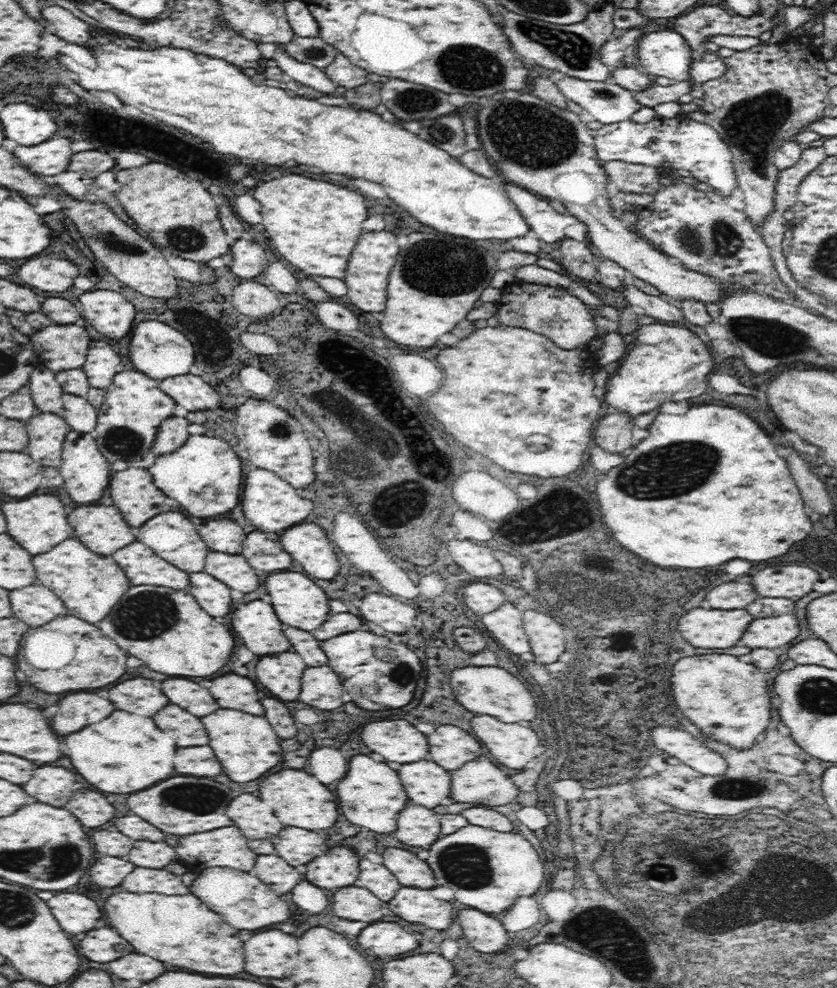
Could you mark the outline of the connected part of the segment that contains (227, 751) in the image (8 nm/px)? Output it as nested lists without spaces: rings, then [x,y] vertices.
[[[220,708],[210,716],[204,716],[202,722],[206,726],[210,746],[214,748],[214,754],[222,764],[224,774],[238,784],[258,780],[262,774],[266,774],[282,760],[280,736],[276,736],[276,730],[266,720],[266,716],[250,716],[246,712]]]

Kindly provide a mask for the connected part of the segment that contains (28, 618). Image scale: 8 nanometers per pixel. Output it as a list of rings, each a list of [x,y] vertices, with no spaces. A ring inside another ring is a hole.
[[[32,584],[28,588],[20,588],[10,592],[12,602],[12,616],[26,622],[28,626],[44,626],[52,622],[58,616],[70,614],[70,610],[64,606],[64,602],[46,586]]]

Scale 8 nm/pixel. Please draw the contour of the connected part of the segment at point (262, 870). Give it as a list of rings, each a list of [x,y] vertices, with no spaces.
[[[274,854],[272,856],[258,856],[252,874],[256,878],[260,878],[264,884],[268,884],[278,894],[288,894],[304,878],[284,858],[274,856]]]

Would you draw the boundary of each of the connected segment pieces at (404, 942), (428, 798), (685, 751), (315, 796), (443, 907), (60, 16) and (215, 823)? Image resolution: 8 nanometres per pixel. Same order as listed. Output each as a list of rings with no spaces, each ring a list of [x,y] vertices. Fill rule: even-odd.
[[[374,922],[368,928],[362,930],[358,936],[358,942],[364,950],[370,950],[372,954],[390,954],[400,956],[414,948],[418,948],[418,940],[414,934],[406,932],[396,922]]]
[[[418,760],[416,764],[404,764],[398,774],[408,798],[420,806],[434,808],[450,794],[450,772],[434,762]]]
[[[654,728],[650,734],[656,748],[664,750],[668,756],[678,758],[682,764],[704,772],[704,774],[722,774],[728,764],[724,764],[724,756],[718,748],[706,748],[698,740],[694,740],[684,730],[674,728]]]
[[[282,770],[278,774],[272,774],[270,778],[262,780],[258,784],[258,796],[278,812],[278,820],[282,820],[282,826],[298,826],[306,830],[324,830],[336,824],[338,812],[336,812],[336,800],[334,794],[320,784],[314,776],[306,772],[296,770]]]
[[[404,886],[390,900],[390,910],[414,924],[424,924],[426,928],[446,930],[454,920],[454,910],[448,902],[436,900],[430,890]]]
[[[48,6],[42,10],[42,16],[54,24],[56,34],[60,38],[64,38],[70,44],[76,46],[88,46],[88,42],[92,42],[92,34],[90,34],[90,26],[82,20],[78,20],[76,16],[72,16],[68,10],[60,8],[60,6]]]
[[[178,776],[162,780],[142,792],[130,794],[126,798],[126,804],[136,816],[160,828],[164,834],[176,834],[184,838],[194,832],[210,832],[214,828],[232,826],[232,820],[226,816],[230,800],[232,800],[232,790],[226,784],[214,782],[212,778]]]

